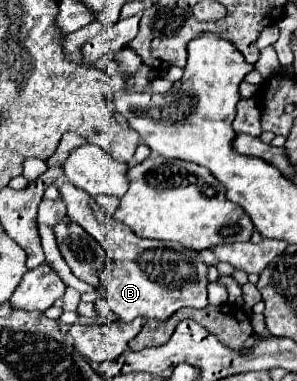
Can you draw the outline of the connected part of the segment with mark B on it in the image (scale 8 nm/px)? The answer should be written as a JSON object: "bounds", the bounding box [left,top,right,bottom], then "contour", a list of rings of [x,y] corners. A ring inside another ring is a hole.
{"bounds":[58,183,208,323],"contour":[[[62,183],[58,189],[62,201],[68,205],[68,217],[86,229],[108,253],[110,263],[100,272],[100,287],[105,290],[106,301],[118,319],[126,323],[136,317],[166,321],[182,307],[202,309],[208,305],[208,265],[198,259],[196,251],[180,243],[142,239],[124,223],[108,221],[98,203],[72,183]]]}

